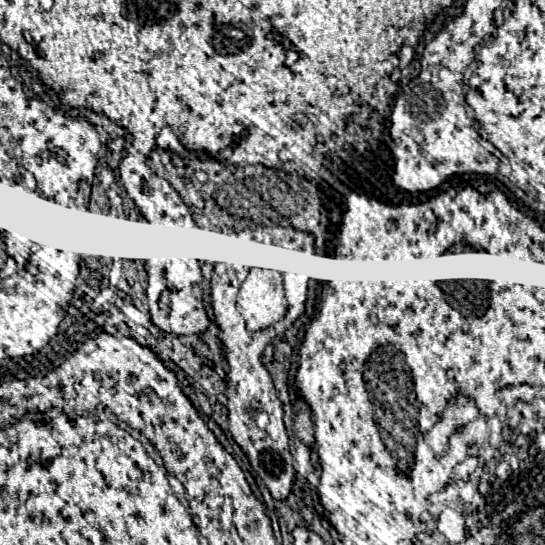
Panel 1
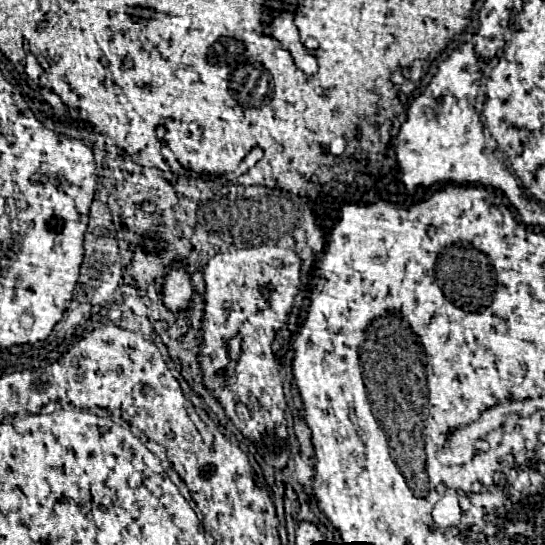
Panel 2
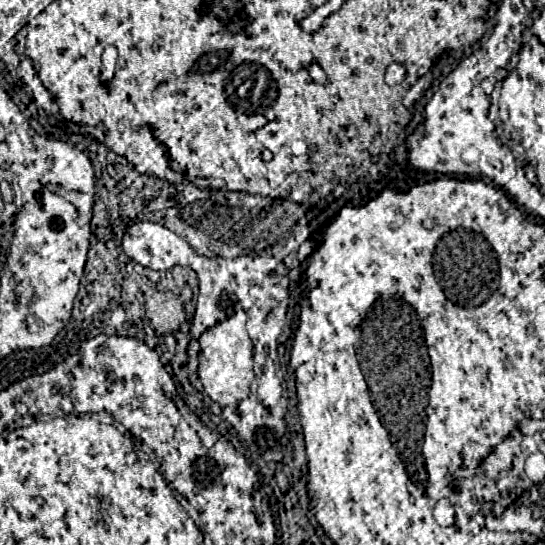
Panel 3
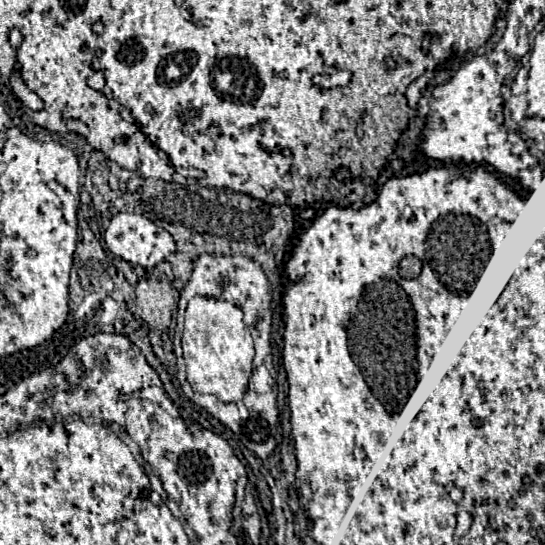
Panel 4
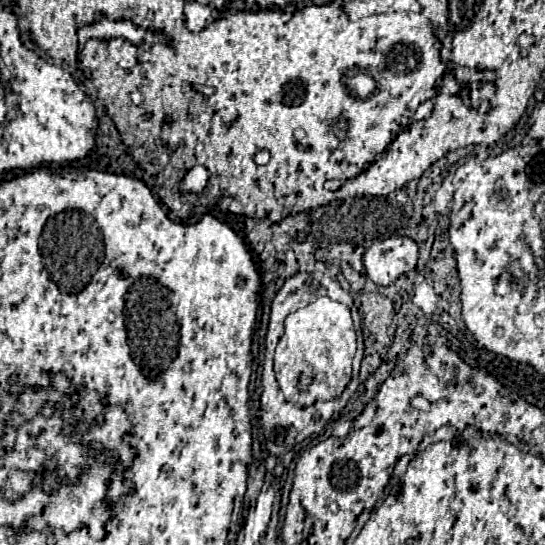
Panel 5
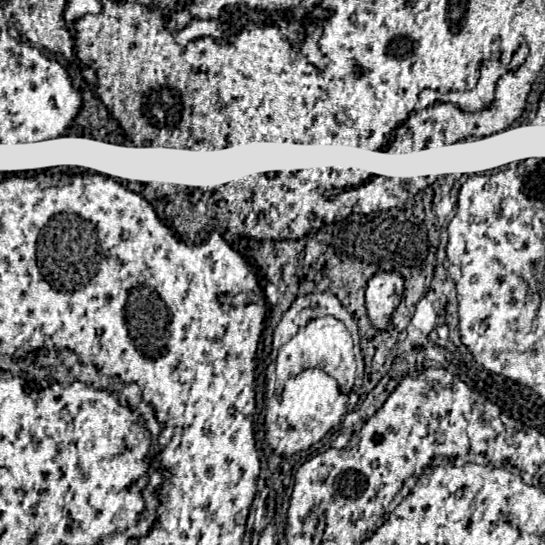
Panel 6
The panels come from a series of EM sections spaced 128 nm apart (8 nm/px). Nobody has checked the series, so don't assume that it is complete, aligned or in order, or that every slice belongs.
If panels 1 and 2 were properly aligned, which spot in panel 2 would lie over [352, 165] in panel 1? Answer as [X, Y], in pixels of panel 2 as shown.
[350, 178]

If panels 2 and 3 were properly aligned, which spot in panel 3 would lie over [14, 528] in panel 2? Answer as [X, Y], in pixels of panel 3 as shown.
[14, 528]

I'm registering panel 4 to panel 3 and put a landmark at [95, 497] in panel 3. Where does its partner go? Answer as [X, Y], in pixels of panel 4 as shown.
[88, 492]

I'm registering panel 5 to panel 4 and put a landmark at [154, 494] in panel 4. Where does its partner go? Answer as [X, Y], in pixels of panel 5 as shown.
[380, 501]

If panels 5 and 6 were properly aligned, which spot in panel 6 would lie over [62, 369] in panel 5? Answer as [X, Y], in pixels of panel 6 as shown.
[63, 383]

